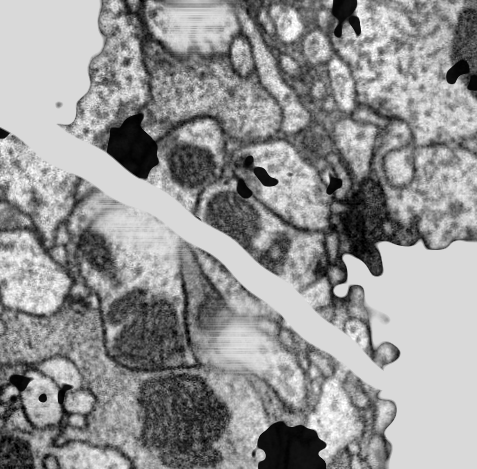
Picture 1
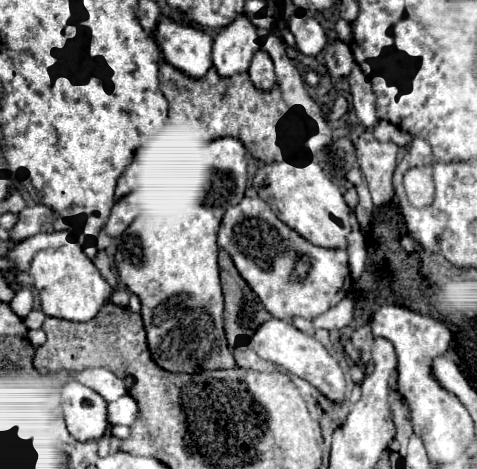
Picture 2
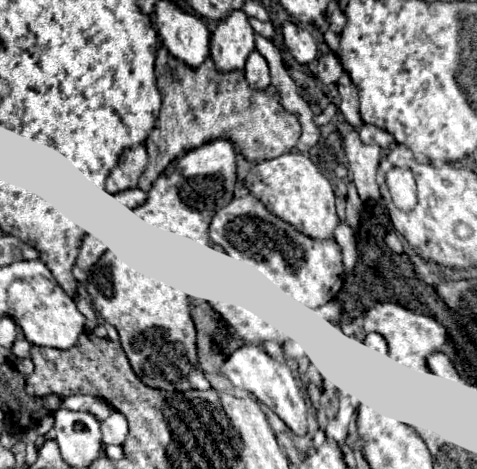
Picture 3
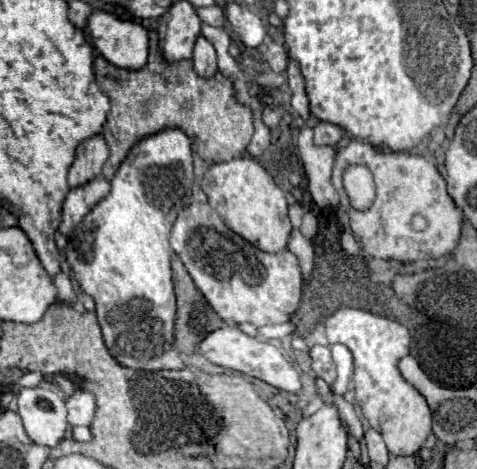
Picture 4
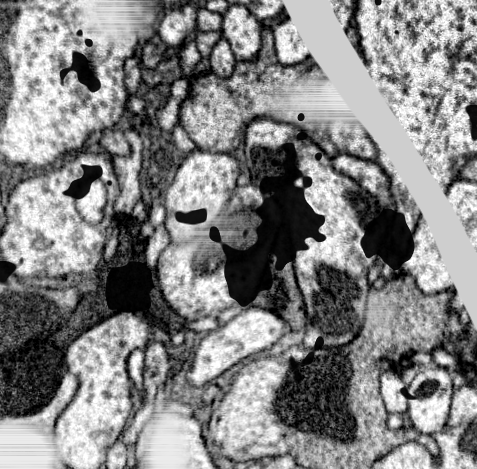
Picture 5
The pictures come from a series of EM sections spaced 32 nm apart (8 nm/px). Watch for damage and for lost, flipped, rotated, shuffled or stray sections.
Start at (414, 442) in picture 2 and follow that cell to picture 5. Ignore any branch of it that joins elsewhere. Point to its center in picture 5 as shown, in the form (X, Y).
(116, 459)

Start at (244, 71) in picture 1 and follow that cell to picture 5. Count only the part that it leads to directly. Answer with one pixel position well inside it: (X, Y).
(222, 60)

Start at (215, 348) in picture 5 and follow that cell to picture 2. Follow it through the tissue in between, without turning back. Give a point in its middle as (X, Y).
(279, 343)

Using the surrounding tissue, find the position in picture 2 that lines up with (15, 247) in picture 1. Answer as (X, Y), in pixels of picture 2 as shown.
(55, 252)

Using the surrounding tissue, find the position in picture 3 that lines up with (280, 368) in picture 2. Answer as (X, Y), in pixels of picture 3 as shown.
(253, 398)

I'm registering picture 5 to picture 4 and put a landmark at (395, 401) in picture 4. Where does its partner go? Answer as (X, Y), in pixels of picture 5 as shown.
(88, 418)

